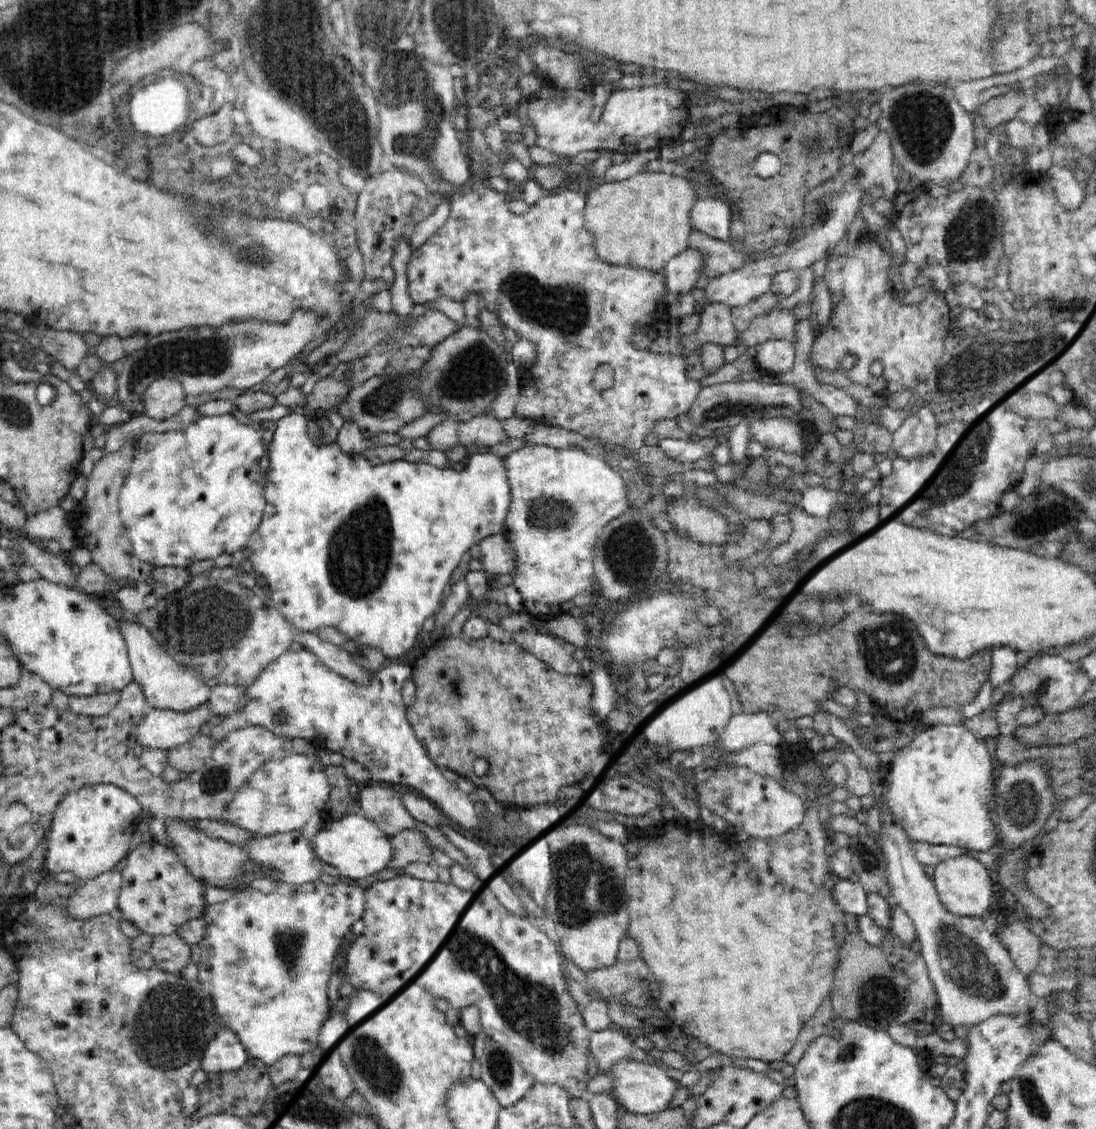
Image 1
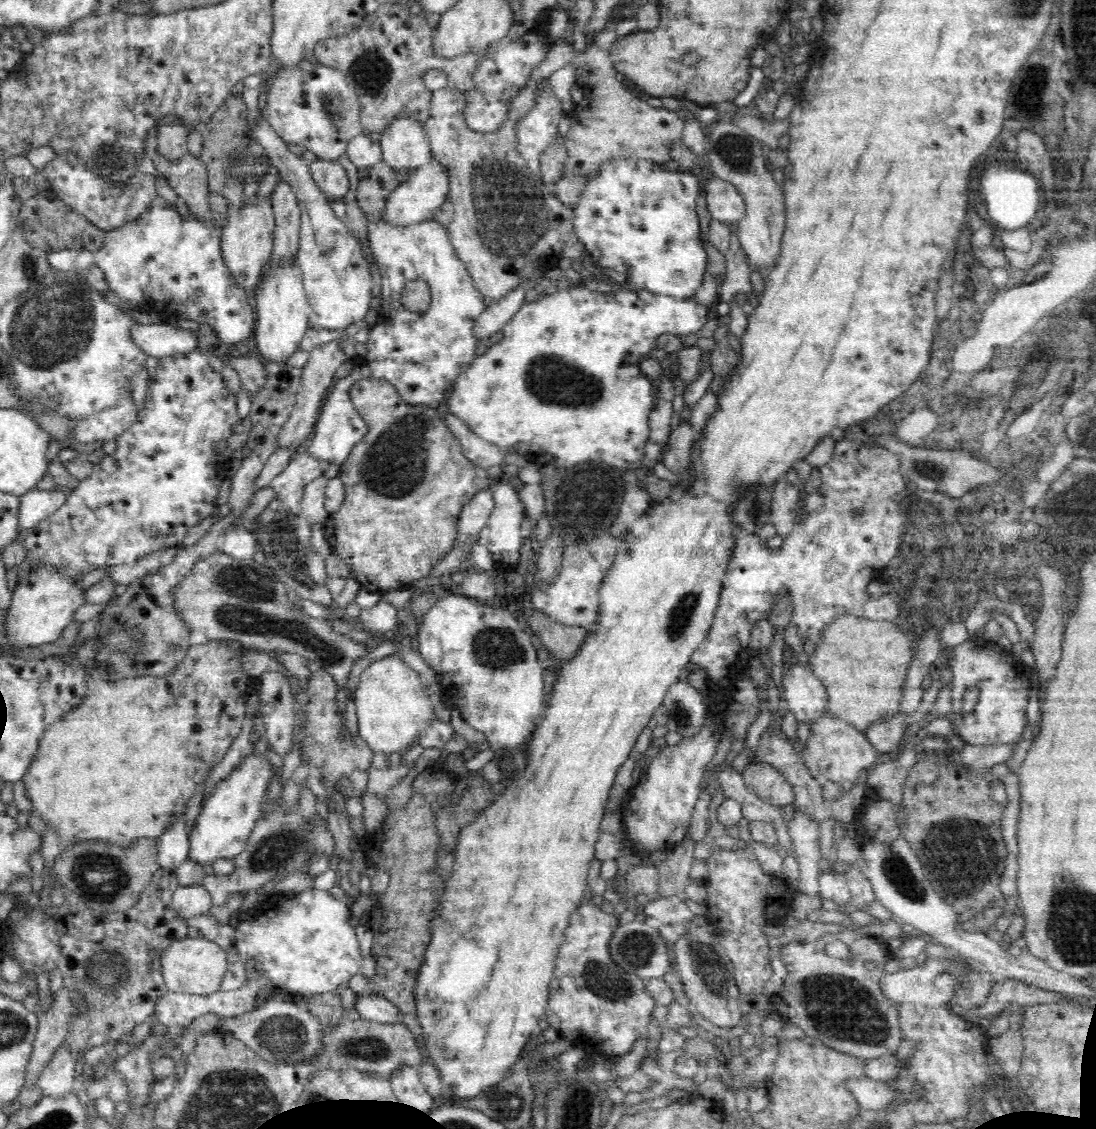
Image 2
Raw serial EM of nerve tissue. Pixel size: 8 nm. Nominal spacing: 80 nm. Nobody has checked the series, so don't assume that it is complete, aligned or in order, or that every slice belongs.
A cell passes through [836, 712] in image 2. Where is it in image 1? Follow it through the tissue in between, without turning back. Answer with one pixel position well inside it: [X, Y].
[642, 221]

